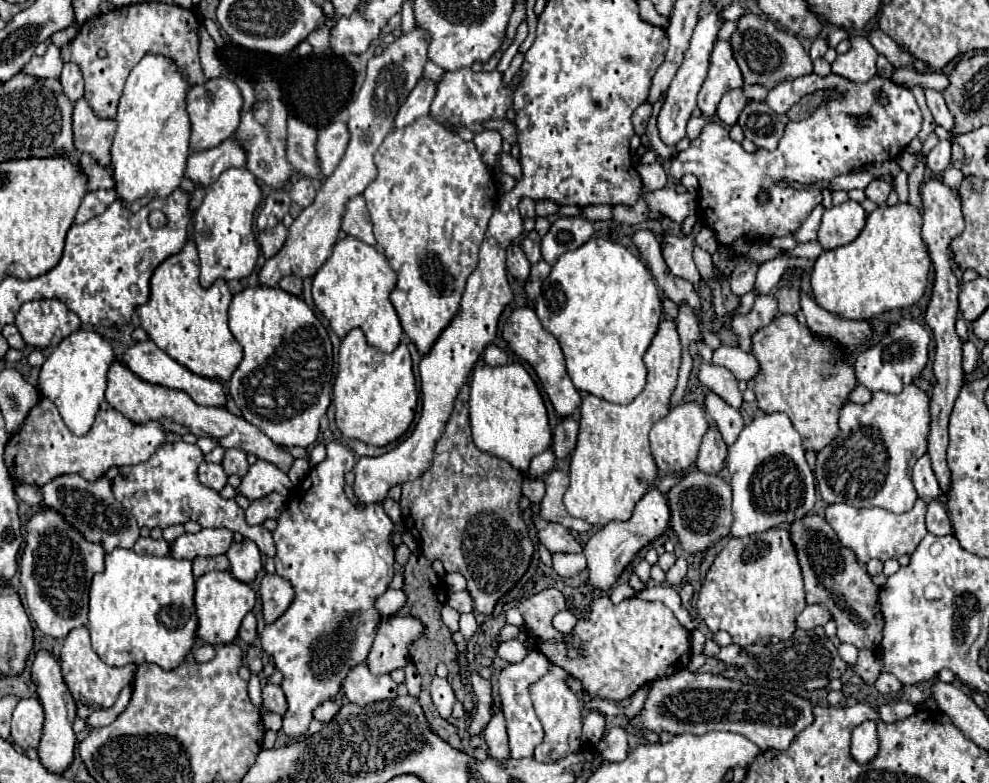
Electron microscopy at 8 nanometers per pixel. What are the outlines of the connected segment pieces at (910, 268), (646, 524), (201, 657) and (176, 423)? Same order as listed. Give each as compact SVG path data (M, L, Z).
M909 202L877 206L853 242L827 250L815 260L811 290L817 304L849 320L869 320L919 302L931 268L929 250L921 238L921 222L921 208Z
M651 488L637 502L637 506L633 508L633 514L631 514L629 520L605 524L583 546L583 556L587 558L587 568L589 568L589 584L595 590L607 592L615 584L615 580L619 578L619 574L623 572L623 568L633 560L633 556L645 544L649 544L651 540L655 540L657 536L661 536L667 526L669 526L669 504L667 504L667 496L661 494L657 488Z
M203 644L203 646L195 648L193 656L195 656L197 662L209 662L209 660L215 656L215 648L213 648L211 644Z
M117 358L111 362L109 372L107 372L105 398L115 410L119 410L123 416L127 416L133 422L141 424L141 422L157 420L157 422L163 424L163 428L167 432L175 432L175 434L181 434L181 426L183 426L183 430L187 430L187 432L191 432L195 436L207 436L207 438L211 438L213 442L217 442L217 444L221 444L225 448L241 448L247 454L255 454L257 458L269 460L269 462L273 462L275 466L279 466L285 472L289 472L289 468L293 464L293 456L285 448L271 442L259 428L255 428L247 420L237 418L227 408L199 406L183 390L173 390L173 388L167 388L167 386L145 382L145 380L137 378L137 374L133 374Z

